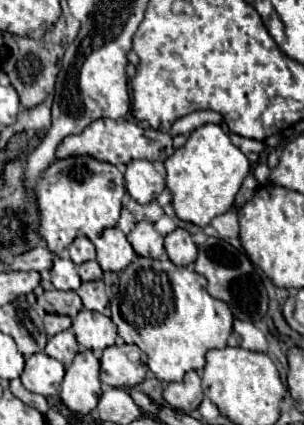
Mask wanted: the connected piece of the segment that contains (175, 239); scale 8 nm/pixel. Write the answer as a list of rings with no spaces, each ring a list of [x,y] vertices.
[[[176,229],[164,239],[166,253],[174,265],[192,265],[196,261],[196,245],[186,229]]]

